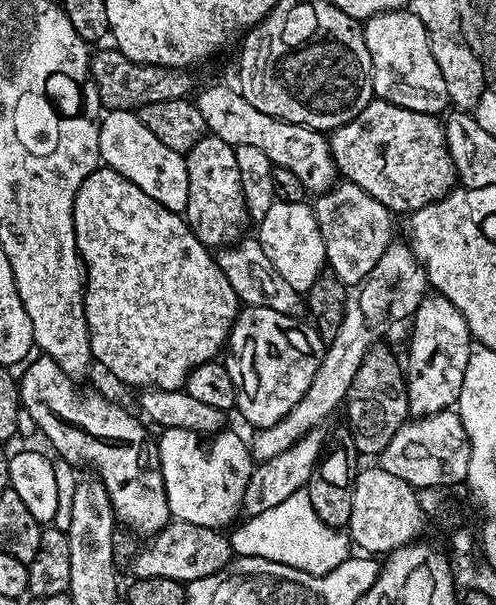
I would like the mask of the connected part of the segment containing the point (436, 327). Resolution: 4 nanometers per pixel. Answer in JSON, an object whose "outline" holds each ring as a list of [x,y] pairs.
{"outline":[[[430,292],[425,295],[412,315],[414,331],[410,334],[410,355],[404,358],[404,385],[410,412],[414,418],[427,418],[430,414],[439,414],[441,410],[449,410],[457,403],[460,396],[461,384],[464,381],[464,370],[468,365],[472,349],[472,339],[468,320],[449,302],[443,294]]]}

